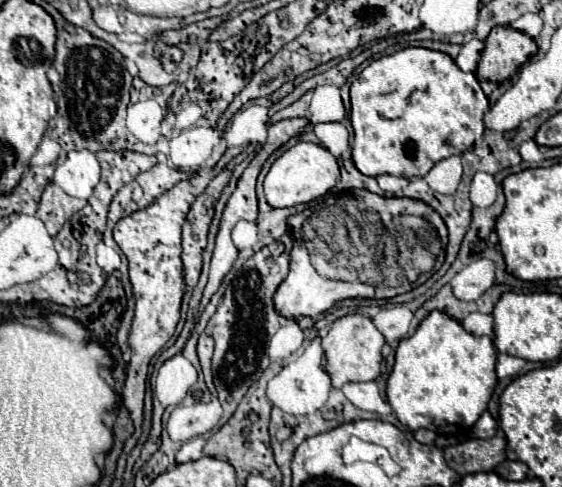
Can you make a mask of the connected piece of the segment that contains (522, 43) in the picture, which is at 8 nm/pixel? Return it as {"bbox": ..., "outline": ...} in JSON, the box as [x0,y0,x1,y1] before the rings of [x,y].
{"bbox":[476,26,536,82],"outline":[[[494,26],[484,40],[482,60],[476,74],[492,82],[502,82],[510,78],[536,52],[536,42],[524,32],[510,26]]]}

